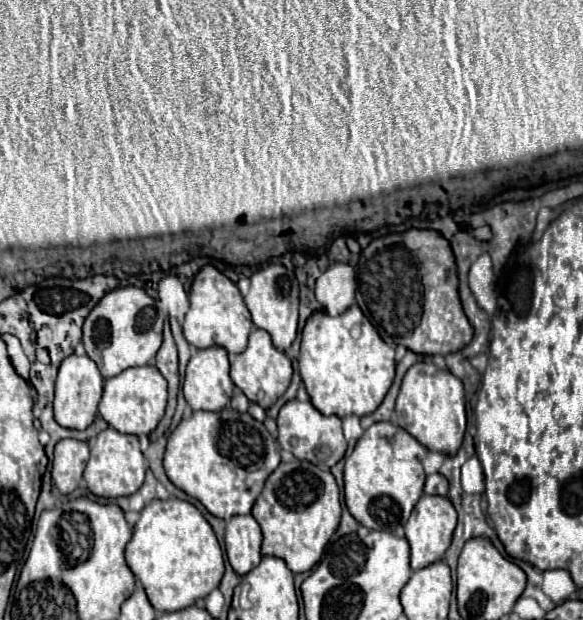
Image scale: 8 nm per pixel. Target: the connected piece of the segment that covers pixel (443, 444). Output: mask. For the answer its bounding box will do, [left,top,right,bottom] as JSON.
[396,362,466,456]

